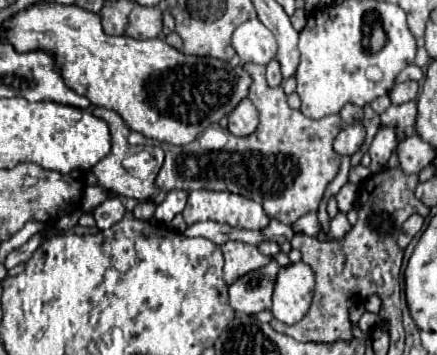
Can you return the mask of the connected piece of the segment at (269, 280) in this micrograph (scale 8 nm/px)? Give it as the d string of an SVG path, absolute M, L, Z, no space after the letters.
M271 261L267 267L251 271L239 277L233 285L229 285L229 303L239 313L259 313L263 309L271 309L273 295L273 277L277 275L277 261Z

